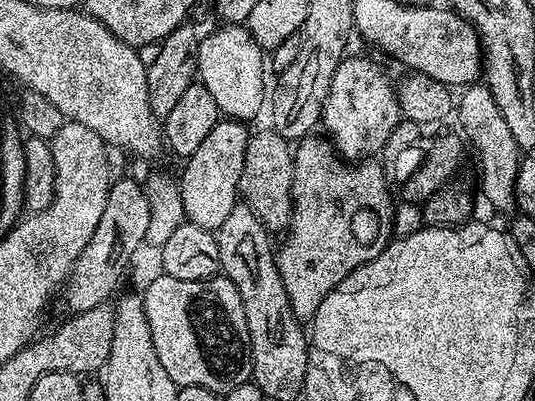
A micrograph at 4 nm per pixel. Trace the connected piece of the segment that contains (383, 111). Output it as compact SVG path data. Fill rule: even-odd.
M344 57L337 72L333 72L333 84L329 84L321 126L327 129L326 137L344 159L367 160L382 151L393 128L399 125L399 96L396 83L391 83L390 76L377 63L367 58L351 57Z

